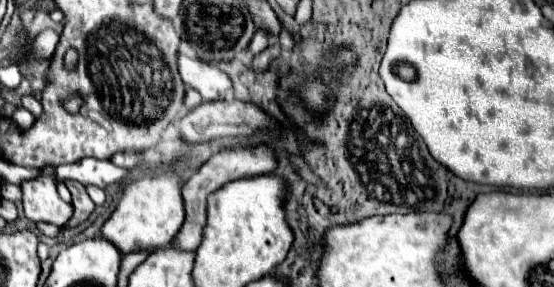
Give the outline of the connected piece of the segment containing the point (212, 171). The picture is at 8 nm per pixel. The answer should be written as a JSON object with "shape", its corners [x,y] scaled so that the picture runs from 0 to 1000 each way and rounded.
{"shape":[[[412,516],[404,530],[386,537],[375,564],[361,578],[354,606],[347,606],[332,641],[329,641],[329,690],[332,690],[332,732],[336,732],[336,767],[325,794],[325,808],[310,836],[310,864],[332,871],[332,878],[350,878],[361,843],[365,843],[365,794],[372,780],[372,690],[375,676],[397,662],[397,648],[433,627],[433,620],[455,620],[469,606],[487,606],[498,585],[498,551],[487,516]]]}

